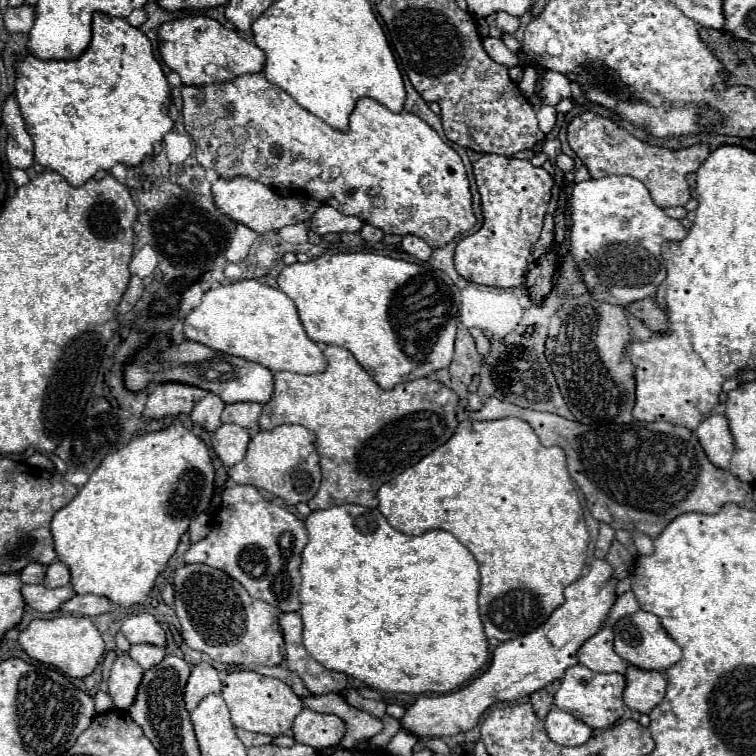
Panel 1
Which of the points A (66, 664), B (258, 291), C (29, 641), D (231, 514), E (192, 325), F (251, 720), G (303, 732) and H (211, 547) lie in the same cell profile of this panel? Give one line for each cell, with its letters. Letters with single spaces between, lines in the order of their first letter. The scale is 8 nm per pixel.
A C
B E
D H
F
G

